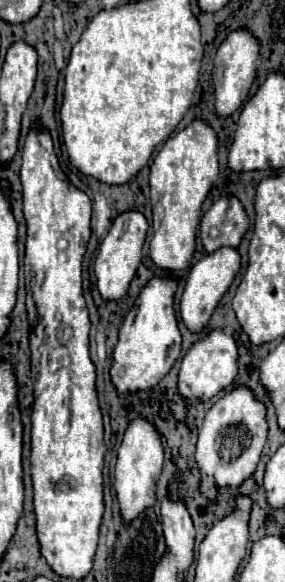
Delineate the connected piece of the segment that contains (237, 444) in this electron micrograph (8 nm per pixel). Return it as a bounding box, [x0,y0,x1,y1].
[196,388,268,502]

